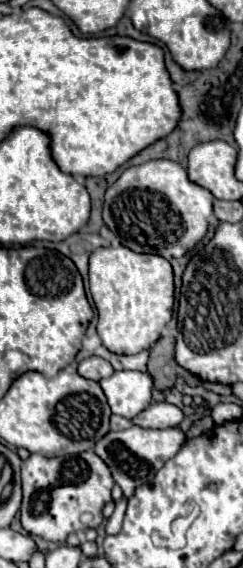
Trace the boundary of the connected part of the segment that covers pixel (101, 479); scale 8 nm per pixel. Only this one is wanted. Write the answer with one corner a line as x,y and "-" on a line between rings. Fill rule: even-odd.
84,451
76,457
42,457
30,455
22,463
22,489
24,501
20,507
22,527
38,537
48,541
64,543
66,537
74,531
88,527
98,527
102,517
102,507
110,501
110,489
114,485
108,465
94,453
-
88,513
92,517
80,517

